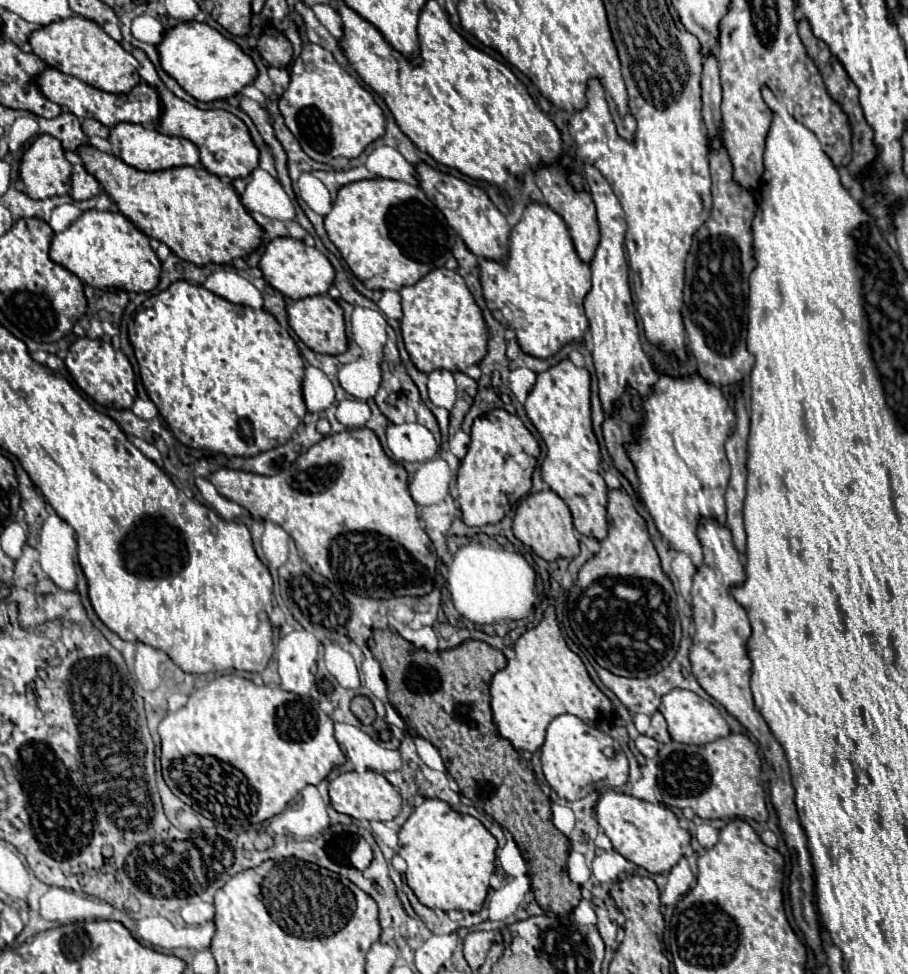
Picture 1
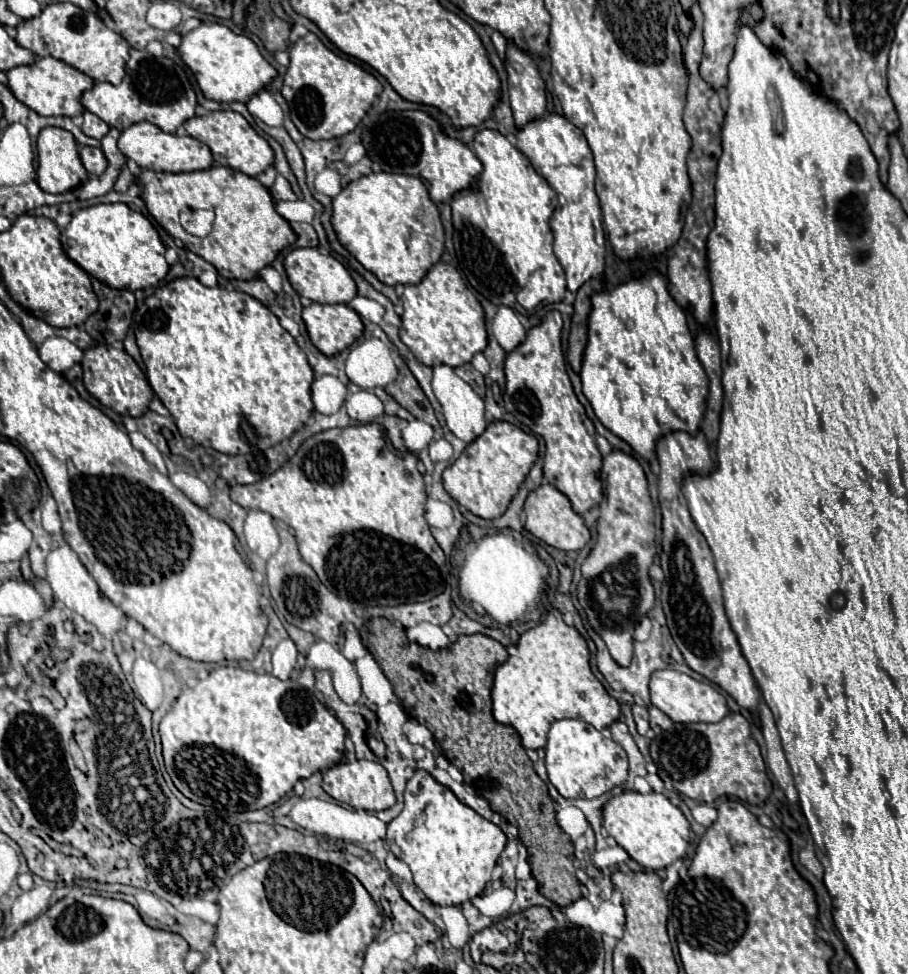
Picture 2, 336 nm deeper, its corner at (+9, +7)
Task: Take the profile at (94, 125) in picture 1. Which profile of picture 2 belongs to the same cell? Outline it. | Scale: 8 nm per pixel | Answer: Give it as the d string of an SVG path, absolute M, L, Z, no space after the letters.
M84 113L84 125L82 125L82 131L88 135L88 137L94 137L94 139L102 139L106 133L108 133L108 125L100 119L100 117L96 117L94 113Z

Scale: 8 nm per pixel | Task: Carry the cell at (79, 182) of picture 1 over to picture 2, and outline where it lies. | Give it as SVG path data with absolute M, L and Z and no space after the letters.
M80 147L80 159L92 177L102 175L108 167L108 161L106 161L102 149L98 149L98 147Z

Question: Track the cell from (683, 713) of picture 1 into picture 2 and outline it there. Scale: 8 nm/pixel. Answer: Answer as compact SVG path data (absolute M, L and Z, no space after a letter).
M662 669L652 675L650 695L652 695L652 705L656 705L676 723L698 723L698 721L718 723L728 715L726 699L718 689L714 689L704 681L696 681L686 673L678 673L674 669Z

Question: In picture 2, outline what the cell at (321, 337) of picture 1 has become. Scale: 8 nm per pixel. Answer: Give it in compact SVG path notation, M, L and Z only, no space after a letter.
M312 303L302 313L314 347L332 357L362 337L364 323L350 305Z

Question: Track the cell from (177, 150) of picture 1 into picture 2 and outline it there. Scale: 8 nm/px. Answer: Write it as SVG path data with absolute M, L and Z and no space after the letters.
M134 123L132 127L124 129L120 139L118 139L120 151L136 161L142 169L152 169L152 171L168 171L168 173L188 173L188 171L202 171L210 169L214 165L212 151L200 143L198 139L190 135L170 135L158 129L152 123Z

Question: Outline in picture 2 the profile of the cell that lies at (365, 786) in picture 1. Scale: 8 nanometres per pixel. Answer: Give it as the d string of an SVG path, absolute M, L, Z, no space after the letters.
M354 761L354 763L336 763L324 773L322 789L332 795L338 803L346 803L352 809L364 811L384 811L396 803L394 789L390 785L388 773L380 763L374 761Z

